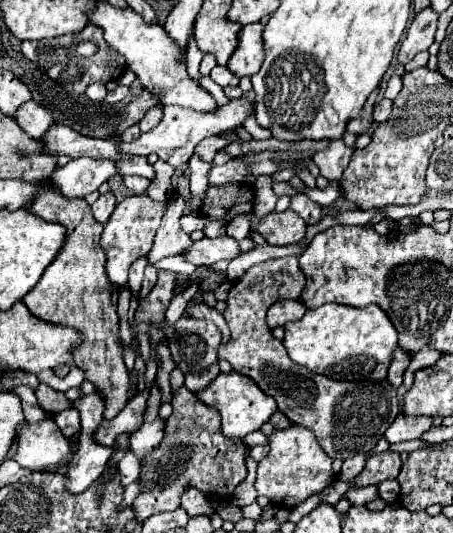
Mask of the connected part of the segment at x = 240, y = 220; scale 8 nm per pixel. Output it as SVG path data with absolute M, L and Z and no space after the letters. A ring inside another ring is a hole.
M241 214L236 216L227 224L227 235L235 240L241 240L250 233L252 214Z

